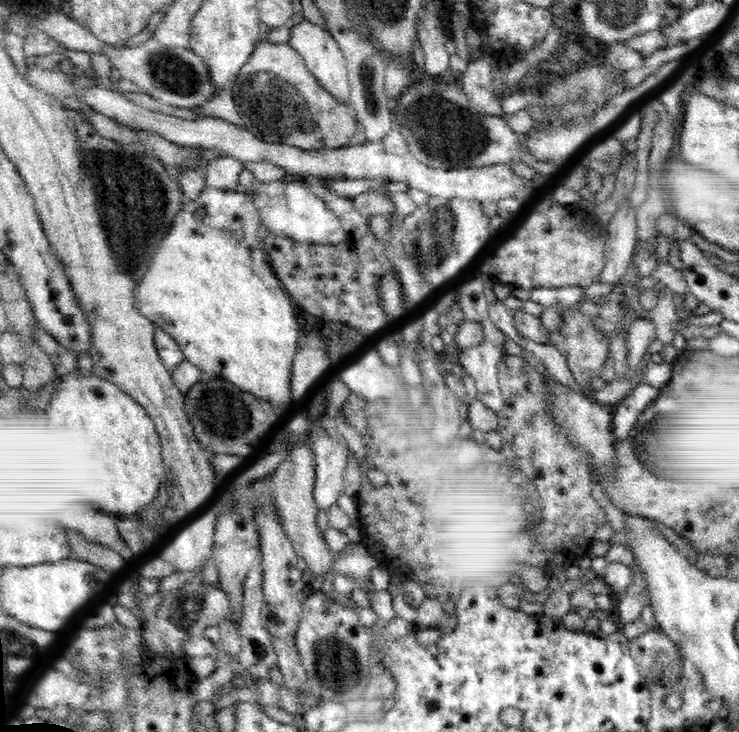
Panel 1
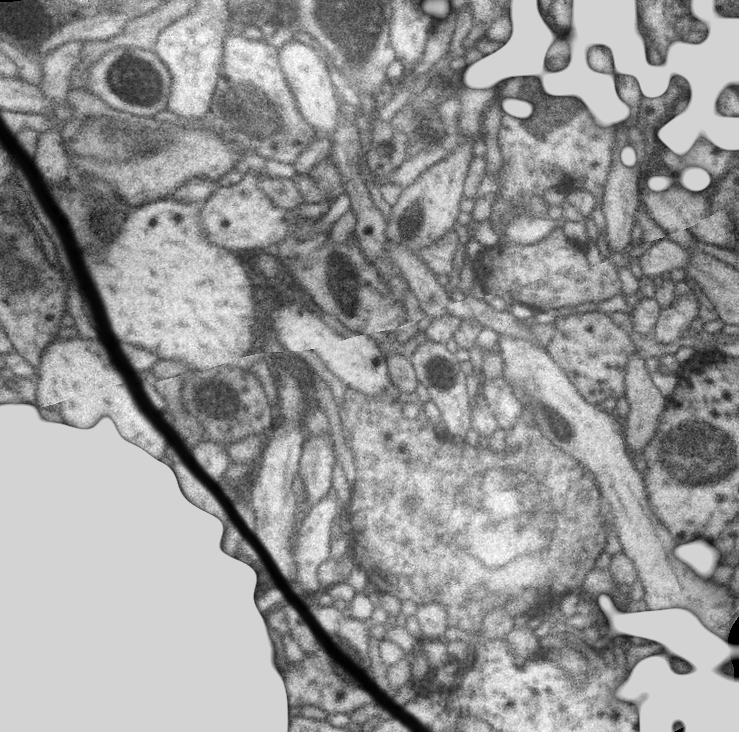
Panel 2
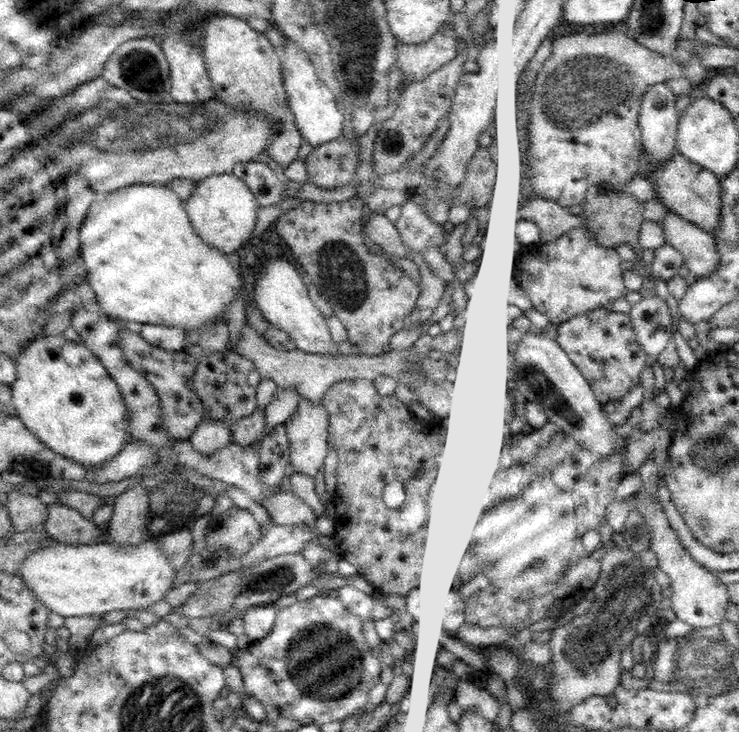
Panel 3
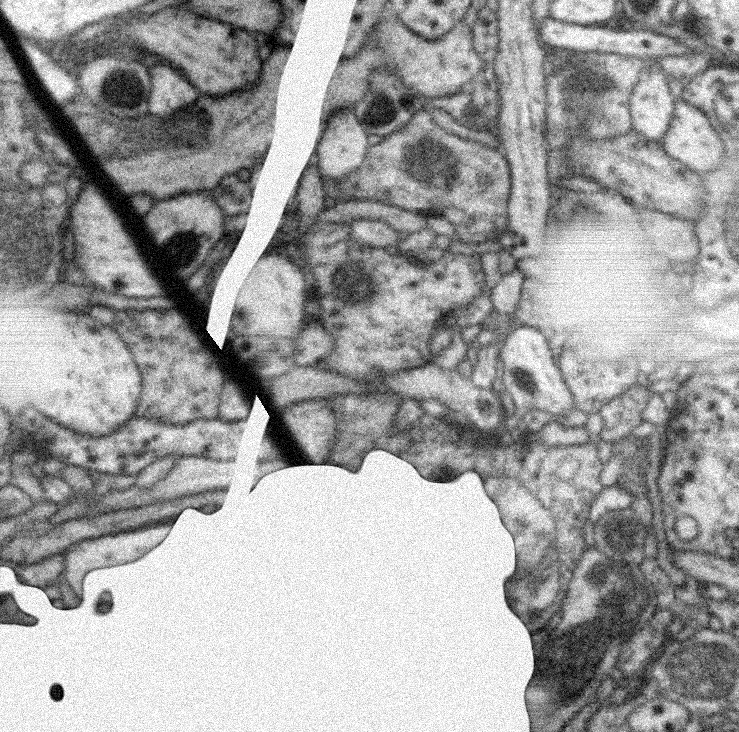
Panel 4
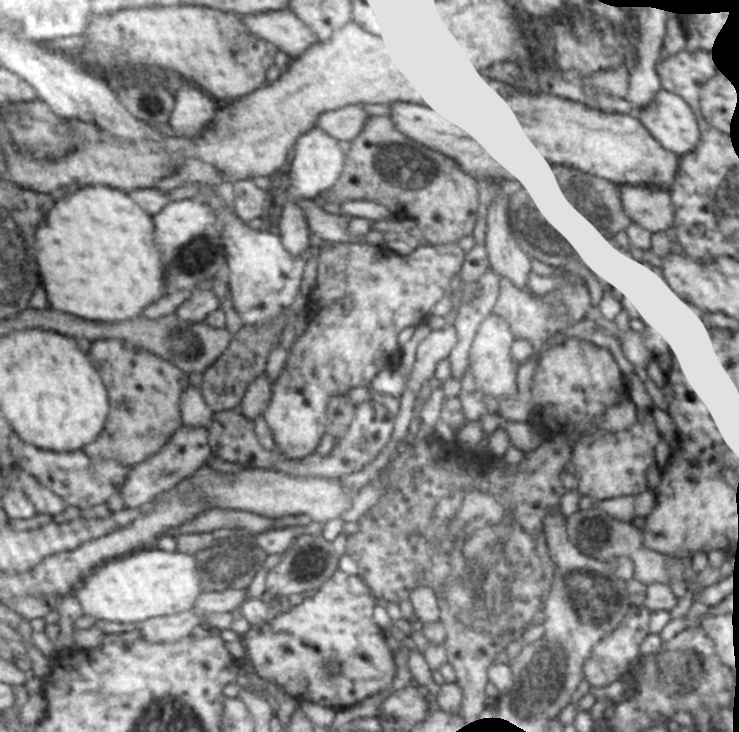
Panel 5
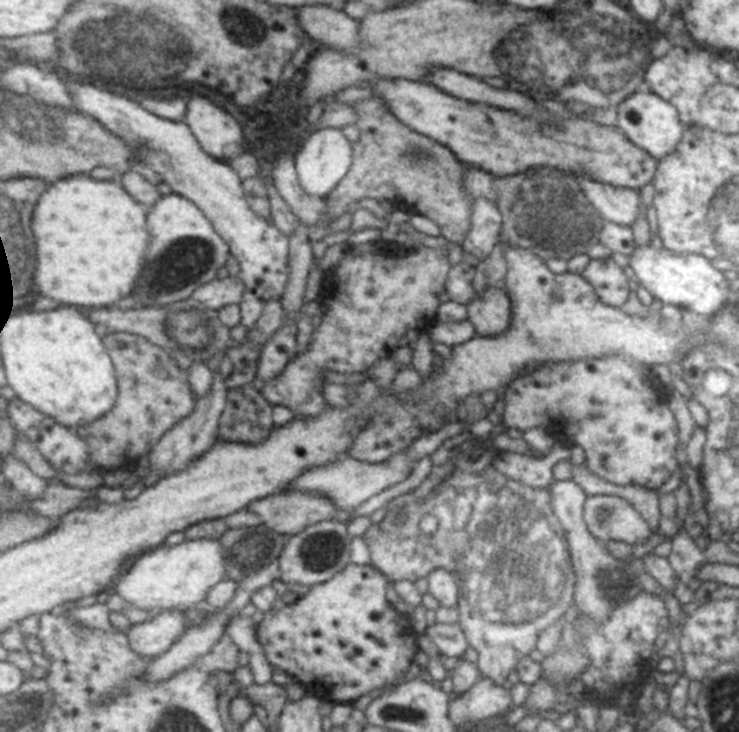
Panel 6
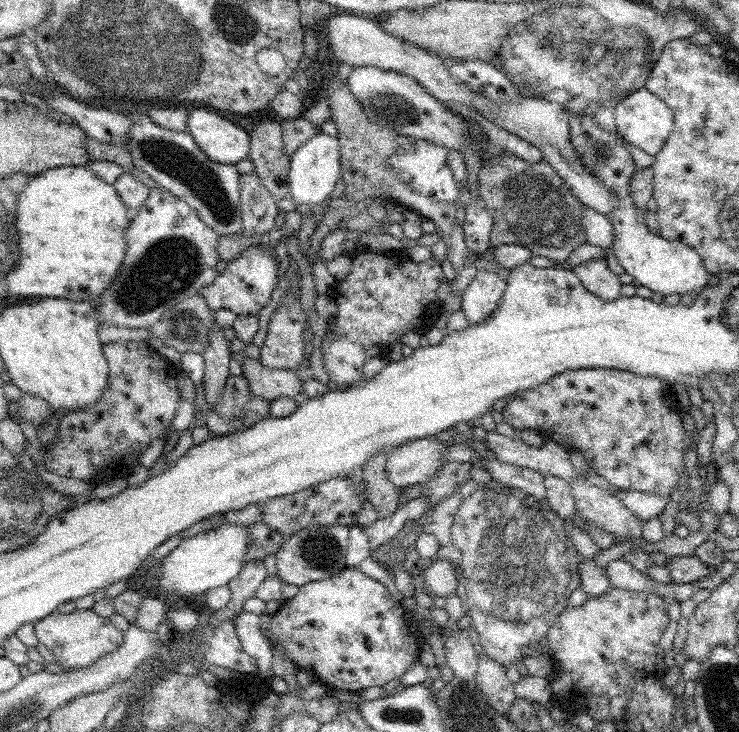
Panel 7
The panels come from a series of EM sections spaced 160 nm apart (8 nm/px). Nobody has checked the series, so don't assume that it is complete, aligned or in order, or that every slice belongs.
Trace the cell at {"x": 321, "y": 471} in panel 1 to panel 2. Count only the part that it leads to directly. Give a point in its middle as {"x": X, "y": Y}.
{"x": 312, "y": 546}

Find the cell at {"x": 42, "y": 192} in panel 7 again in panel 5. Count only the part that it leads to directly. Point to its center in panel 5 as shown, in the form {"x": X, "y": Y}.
{"x": 97, "y": 251}

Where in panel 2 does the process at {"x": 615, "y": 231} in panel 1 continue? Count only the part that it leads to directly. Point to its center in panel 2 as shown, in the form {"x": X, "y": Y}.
{"x": 621, "y": 197}

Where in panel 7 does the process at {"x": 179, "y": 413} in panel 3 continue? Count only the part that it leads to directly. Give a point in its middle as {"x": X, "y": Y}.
{"x": 106, "y": 442}

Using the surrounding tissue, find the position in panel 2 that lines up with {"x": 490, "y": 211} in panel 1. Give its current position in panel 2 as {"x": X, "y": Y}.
{"x": 461, "y": 201}

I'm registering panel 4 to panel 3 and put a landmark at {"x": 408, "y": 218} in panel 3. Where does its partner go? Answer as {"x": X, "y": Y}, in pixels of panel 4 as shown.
{"x": 430, "y": 228}

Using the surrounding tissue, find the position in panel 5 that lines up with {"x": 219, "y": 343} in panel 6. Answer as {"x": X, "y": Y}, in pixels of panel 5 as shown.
{"x": 207, "y": 352}

